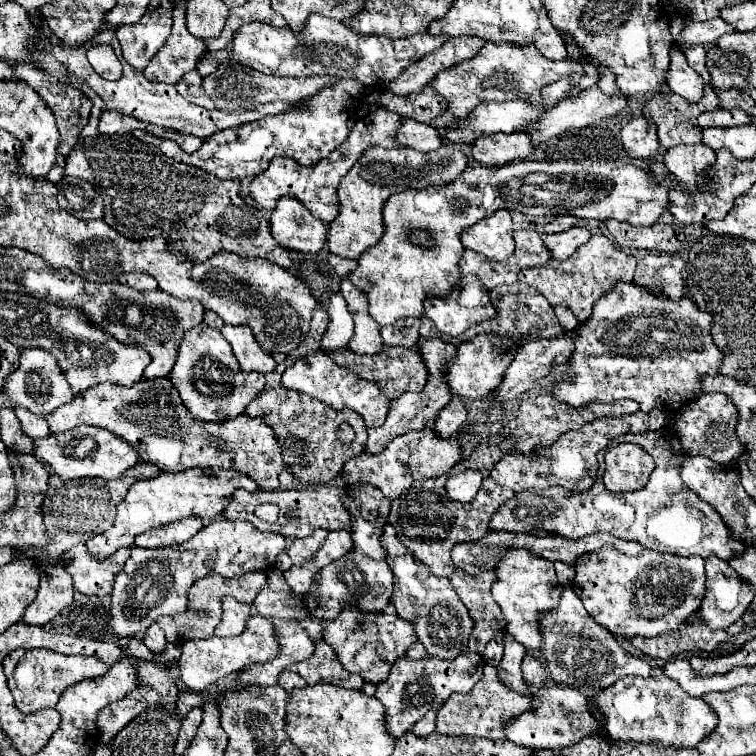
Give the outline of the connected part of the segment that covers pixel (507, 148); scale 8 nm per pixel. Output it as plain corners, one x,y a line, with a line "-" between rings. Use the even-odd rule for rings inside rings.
527,133
485,137
485,139
477,139
477,143
471,147
473,159
487,167
507,165
507,163
519,161
519,159
525,159
533,151
535,151
535,147

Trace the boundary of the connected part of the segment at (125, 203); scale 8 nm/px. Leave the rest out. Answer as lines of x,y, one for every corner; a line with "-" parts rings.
83,129
83,131
81,131
81,137
79,137
79,141
77,141
77,145
71,149
71,153
69,153
69,157
67,157
65,175
81,177
81,179
93,183
93,187
97,187
97,193
101,195
101,199
103,199
103,203
105,203
105,217
103,217
105,223
107,223
109,227
117,229
117,231
119,231
121,235
125,235
127,239
137,241
137,239
149,239
149,237
153,237
153,235
165,233
165,235
169,235
169,243
171,243
171,249
173,249
173,251
185,253
185,255
189,255
191,259
197,259
197,261
209,259
209,255
213,255
213,253
217,253
217,251
223,249
223,251
237,253
237,255
241,255
241,257
265,257
265,259
273,261
275,265
279,265
279,267
283,267
283,269
287,269
287,271
295,265
295,255
293,255
293,251
281,247
281,245
271,237
271,233
269,233
271,225
269,225
269,219
265,217
265,213
259,211
259,209
255,209
255,207
251,207
251,205
247,205
247,203
241,199
241,195
239,195
241,181
239,181
239,179
233,179
233,181
229,181
229,183
219,183
219,179
213,179
213,175
205,175
205,171
197,171
197,167
185,167
185,163
177,163
177,161
169,159
167,155
161,155
161,151
159,151
157,147
153,147
153,145
149,145
149,143
141,143
139,139
133,139
131,135
105,135
105,133
99,133
97,129

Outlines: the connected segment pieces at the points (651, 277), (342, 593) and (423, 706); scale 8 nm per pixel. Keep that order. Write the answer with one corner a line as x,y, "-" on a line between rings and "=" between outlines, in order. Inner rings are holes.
645,255
637,263
635,283
653,291
665,291
671,299
681,299
685,295
683,267
683,259
675,255
=
357,483
347,487
343,505
351,513
353,551
339,559
339,565
325,565
317,571
309,595
305,599
309,613
317,619
337,619
337,611
341,611
345,603
353,603
363,611
383,611
389,605
389,597
393,593
393,573
387,565
387,551
381,547
381,535
387,523
387,499
377,487
=
465,651
455,659
439,659
439,657
423,657
423,659
409,659
407,655
399,657
393,663
393,671
389,677
377,685
375,697
385,703
389,711
389,731
401,737
407,733
417,719
421,719
429,709
439,709
445,699
453,693
469,693
473,685
481,679
485,667
485,659
473,651

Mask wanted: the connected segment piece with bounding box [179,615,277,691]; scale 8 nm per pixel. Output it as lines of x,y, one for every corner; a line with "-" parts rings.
255,615
247,621
247,627
237,637
209,637
199,641
183,643
183,653
179,659
181,679
191,691
205,691
209,685
219,681
229,673
241,671
249,663
265,663
277,655
277,639
273,635
273,625
269,619

